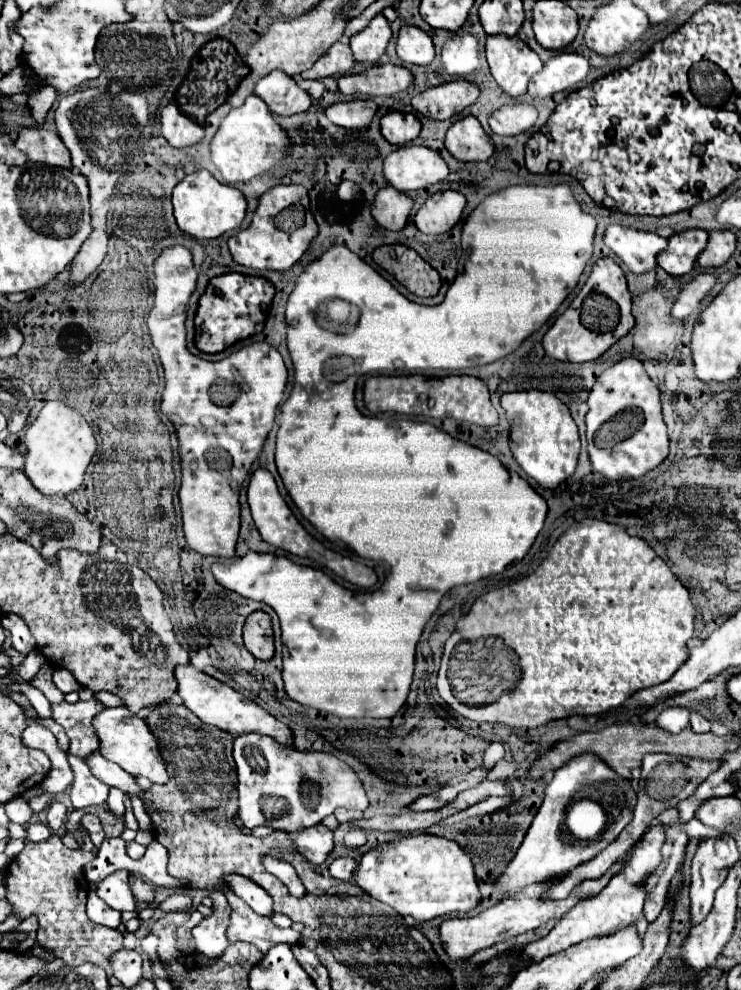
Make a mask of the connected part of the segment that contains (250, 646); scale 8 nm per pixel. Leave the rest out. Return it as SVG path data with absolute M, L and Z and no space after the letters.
M256 611L244 623L244 645L260 661L270 661L274 655L274 635L270 615Z

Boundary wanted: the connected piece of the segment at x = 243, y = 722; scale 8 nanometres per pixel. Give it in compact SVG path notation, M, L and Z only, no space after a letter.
M180 665L176 667L176 681L178 681L178 695L182 703L192 709L204 723L210 723L222 731L242 735L242 733L260 733L276 739L280 745L292 745L292 731L288 725L272 717L266 709L256 707L254 701L246 699L242 693L234 691L230 685L220 683L218 679L198 671L194 665Z

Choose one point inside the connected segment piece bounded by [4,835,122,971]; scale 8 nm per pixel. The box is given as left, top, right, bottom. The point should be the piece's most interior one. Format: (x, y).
(47, 879)

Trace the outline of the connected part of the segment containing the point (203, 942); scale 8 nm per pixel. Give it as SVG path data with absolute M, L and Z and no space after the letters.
M216 891L212 895L214 901L214 915L206 917L198 927L192 929L192 935L196 939L196 951L202 953L208 959L222 957L224 949L228 947L228 939L224 935L224 927L228 927L228 901L222 891Z

